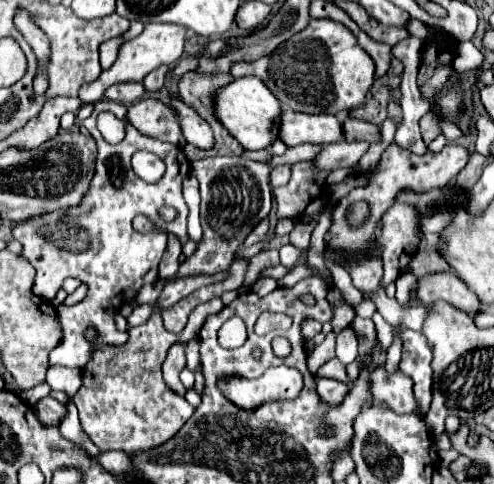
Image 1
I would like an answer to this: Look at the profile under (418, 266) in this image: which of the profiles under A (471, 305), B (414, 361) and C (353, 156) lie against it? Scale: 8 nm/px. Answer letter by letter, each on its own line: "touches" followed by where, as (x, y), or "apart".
A: touches (434, 272)
B: apart
C: apart

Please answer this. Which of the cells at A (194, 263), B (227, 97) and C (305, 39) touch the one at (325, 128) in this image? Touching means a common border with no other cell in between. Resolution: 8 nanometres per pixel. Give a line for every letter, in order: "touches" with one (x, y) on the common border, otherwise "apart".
A: touches (305, 143)
B: touches (278, 123)
C: touches (310, 113)

